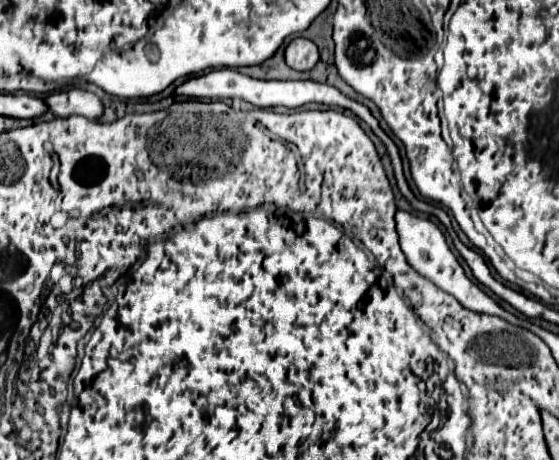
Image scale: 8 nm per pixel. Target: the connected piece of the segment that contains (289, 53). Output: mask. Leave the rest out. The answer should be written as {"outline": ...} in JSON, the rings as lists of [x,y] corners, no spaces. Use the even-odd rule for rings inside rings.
{"outline":[[[296,37],[286,47],[286,65],[296,71],[310,71],[318,61],[318,49],[310,39]]]}

